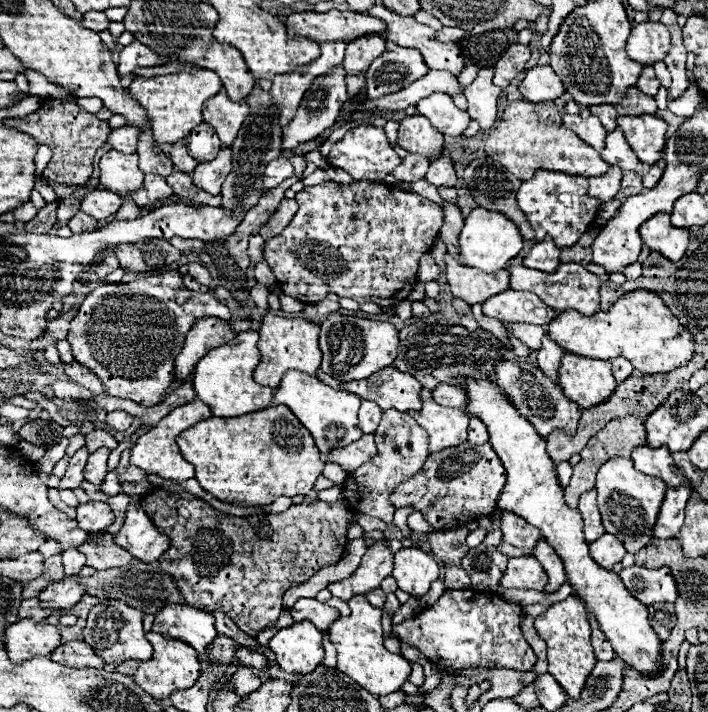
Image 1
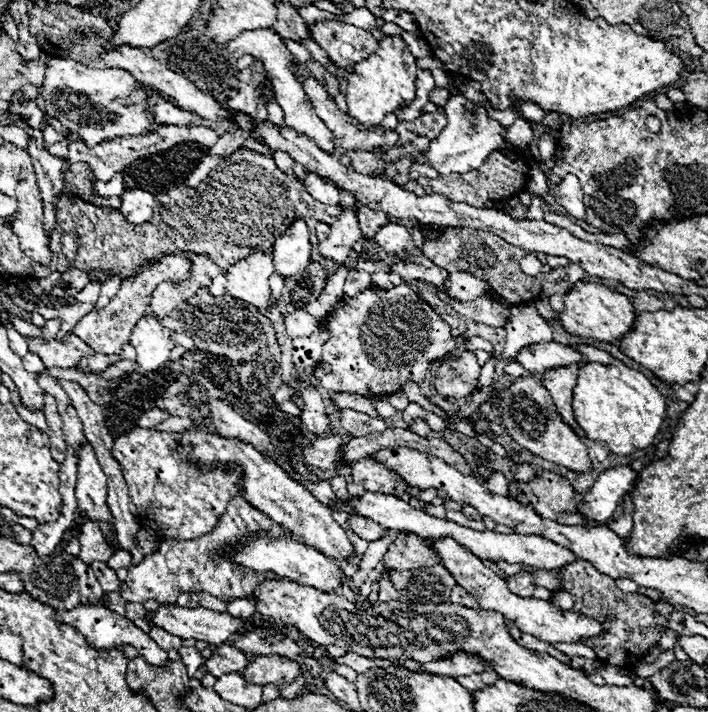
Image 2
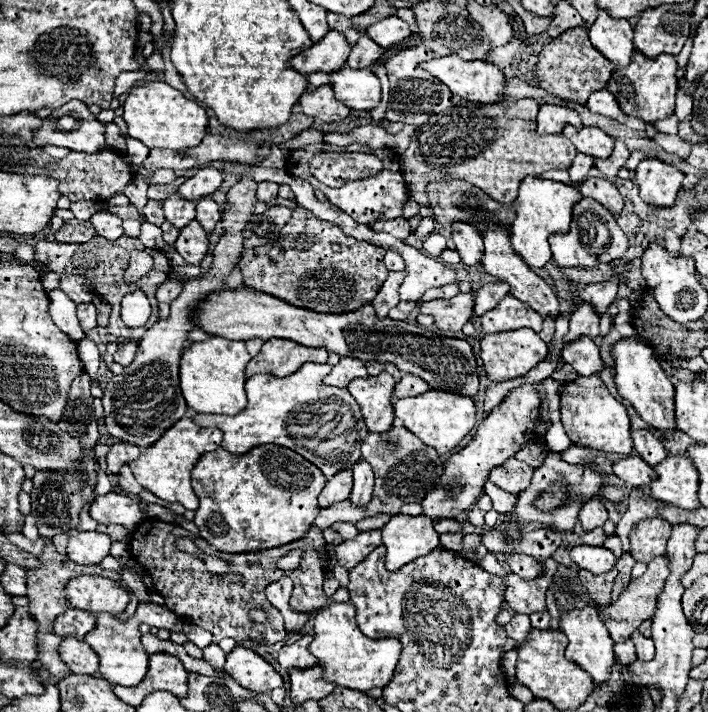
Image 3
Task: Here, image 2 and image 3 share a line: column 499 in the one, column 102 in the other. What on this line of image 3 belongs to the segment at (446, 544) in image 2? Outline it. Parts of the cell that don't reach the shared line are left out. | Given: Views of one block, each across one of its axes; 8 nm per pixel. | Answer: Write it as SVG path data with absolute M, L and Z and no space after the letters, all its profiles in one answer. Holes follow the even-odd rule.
M82 574L66 584L66 596L78 610L120 614L130 602L130 594L112 578Z

